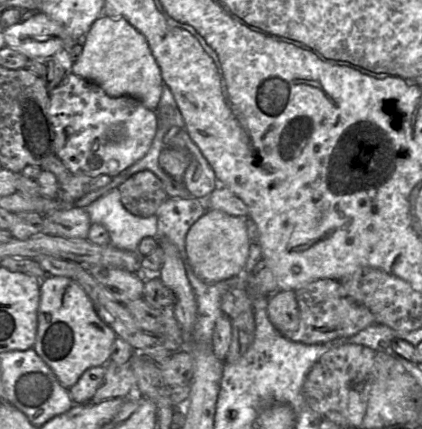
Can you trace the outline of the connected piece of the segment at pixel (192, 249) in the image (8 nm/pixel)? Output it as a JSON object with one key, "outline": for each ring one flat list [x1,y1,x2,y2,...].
{"outline":[[208,209,189,229,185,245,187,263,203,281,218,282,241,276,250,250,246,218]]}

